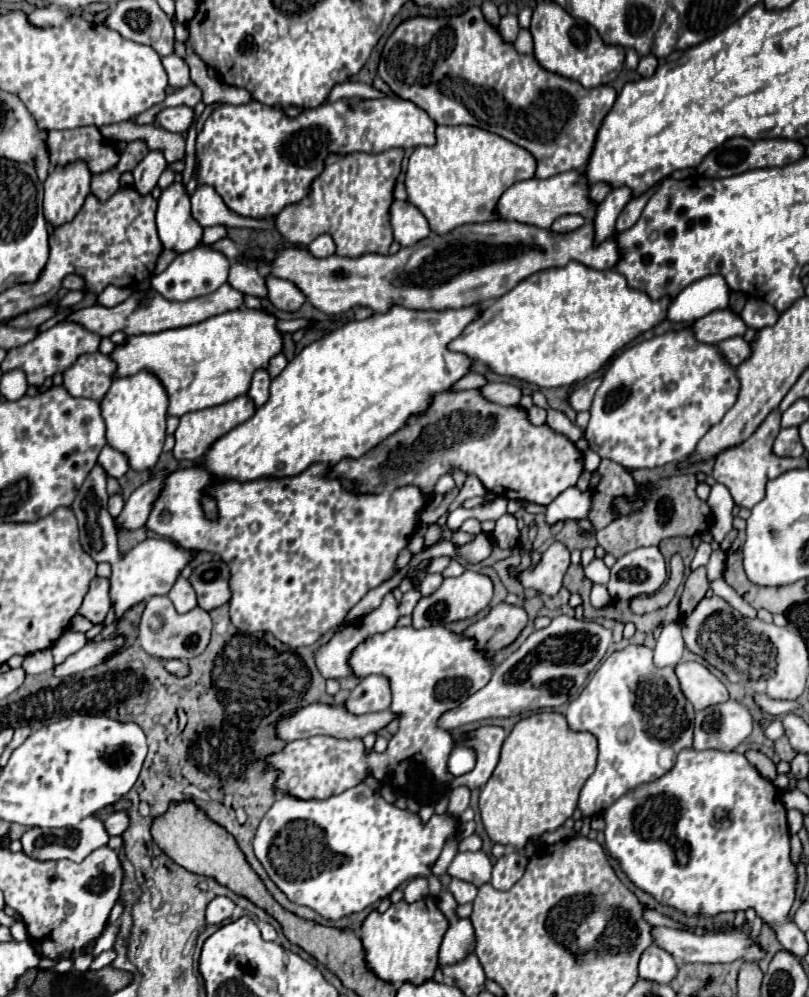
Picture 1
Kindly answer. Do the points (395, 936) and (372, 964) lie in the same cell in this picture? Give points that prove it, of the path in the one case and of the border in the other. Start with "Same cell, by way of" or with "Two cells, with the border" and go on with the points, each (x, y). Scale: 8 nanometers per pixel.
Same cell, by way of (388, 952)

